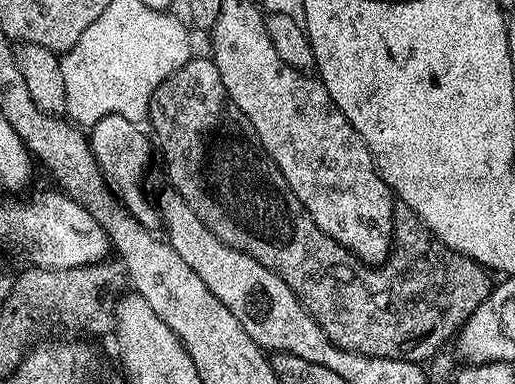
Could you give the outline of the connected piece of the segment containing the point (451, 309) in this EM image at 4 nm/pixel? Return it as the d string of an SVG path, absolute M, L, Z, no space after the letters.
M193 57L182 69L154 89L148 106L147 122L151 123L196 123L196 131L204 135L208 127L208 175L204 171L188 171L184 155L172 155L172 170L166 173L167 182L174 179L180 183L176 191L204 221L206 229L242 253L282 277L286 285L298 297L300 304L318 321L334 345L343 351L366 357L386 357L394 361L410 361L423 364L441 350L444 342L451 340L464 326L465 321L486 301L494 286L489 272L457 251L451 251L429 227L413 222L413 227L404 227L395 232L394 246L388 258L379 265L361 265L356 256L344 248L334 237L322 233L310 217L310 213L294 197L288 188L282 169L270 158L267 149L260 144L246 116L226 93L222 77L211 58Z

